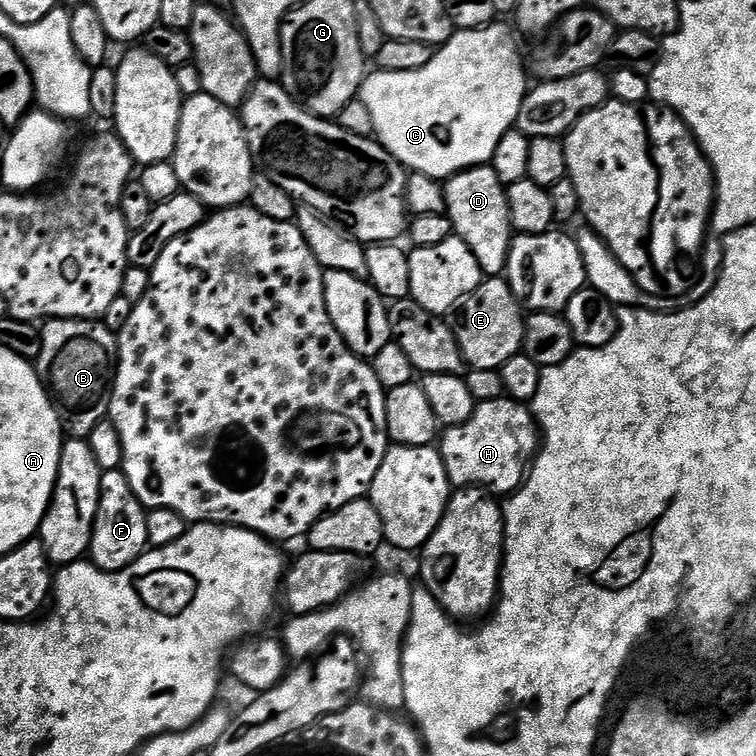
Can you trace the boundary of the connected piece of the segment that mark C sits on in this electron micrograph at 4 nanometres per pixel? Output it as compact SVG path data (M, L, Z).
M500 23L453 31L452 37L433 51L430 62L426 62L422 70L372 70L365 75L358 99L366 102L366 110L370 110L375 139L405 169L421 172L441 182L447 181L465 168L487 165L494 150L498 150L498 142L502 142L502 134L516 128L518 110L522 110L524 97L530 91L530 76L526 71L525 57L524 60L520 57L517 33Z

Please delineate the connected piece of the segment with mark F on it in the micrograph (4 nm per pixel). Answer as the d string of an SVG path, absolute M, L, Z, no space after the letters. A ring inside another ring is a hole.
M123 471L104 472L98 514L92 531L91 563L97 564L103 572L121 572L123 568L134 563L149 547L146 538L147 517L148 512L143 502L134 494Z

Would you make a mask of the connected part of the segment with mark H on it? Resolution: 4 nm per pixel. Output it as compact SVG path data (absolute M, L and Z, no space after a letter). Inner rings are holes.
M511 398L477 403L474 414L461 424L443 429L438 440L449 485L457 489L483 488L504 498L516 491L528 476L542 443L542 433L527 403Z

